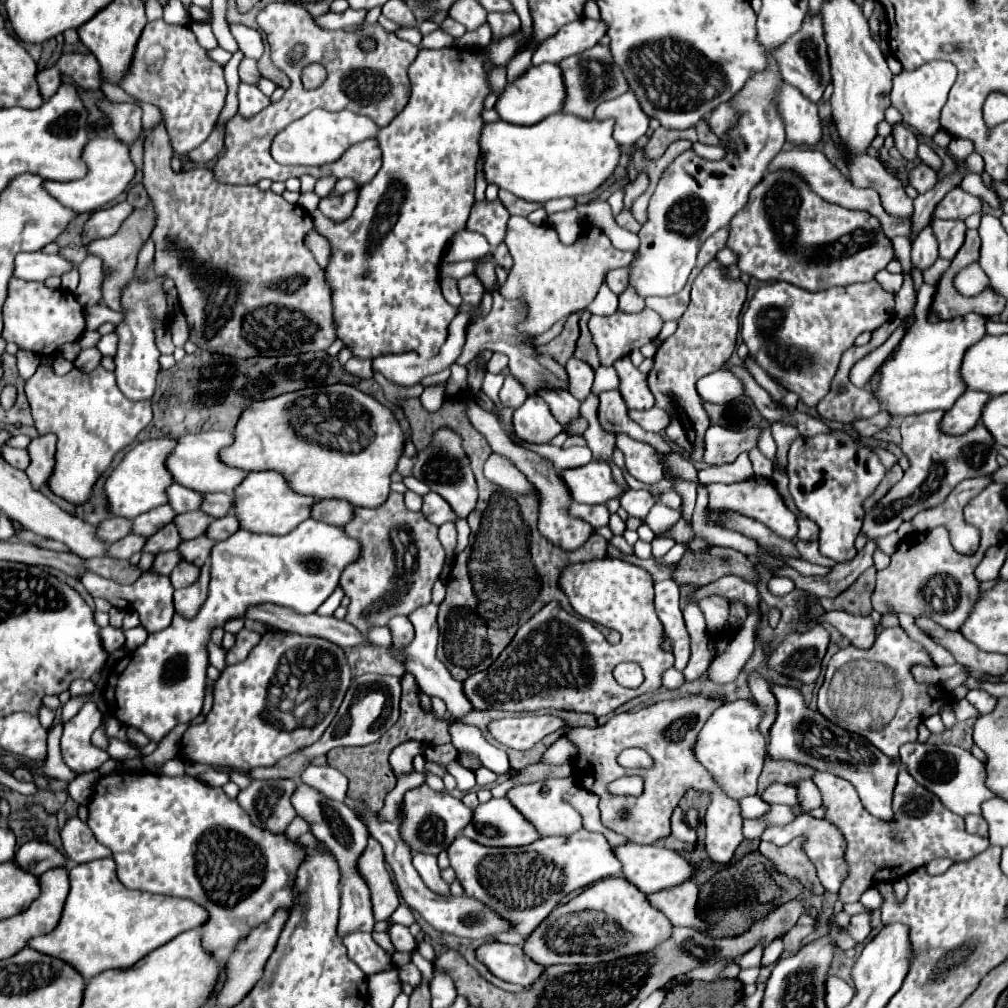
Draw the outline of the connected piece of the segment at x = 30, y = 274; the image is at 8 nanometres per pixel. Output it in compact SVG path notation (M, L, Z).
M18 253L14 261L14 277L24 281L46 281L52 275L64 275L72 265L58 255Z

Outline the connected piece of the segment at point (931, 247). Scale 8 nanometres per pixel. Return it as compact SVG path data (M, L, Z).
M926 227L918 239L912 241L912 267L918 271L926 271L938 259L938 247L932 235L932 229Z

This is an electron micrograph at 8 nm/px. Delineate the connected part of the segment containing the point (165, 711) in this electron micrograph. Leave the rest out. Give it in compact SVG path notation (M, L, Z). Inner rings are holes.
M306 519L296 529L292 529L284 537L266 537L266 535L254 535L236 531L226 541L220 541L212 547L210 553L210 587L208 597L202 603L196 617L188 619L180 613L174 615L172 623L158 631L150 633L146 643L138 649L130 651L126 657L122 657L110 677L106 687L102 689L104 701L108 705L108 711L126 727L136 727L142 731L150 741L158 743L162 741L178 723L188 723L196 715L202 713L204 705L204 691L206 691L206 667L208 667L208 641L216 627L222 627L226 621L232 619L244 619L246 611L254 605L272 603L272 605L284 605L294 609L296 613L308 615L314 613L328 595L336 589L342 569L354 561L358 555L358 541L346 537L342 527L326 525L322 521Z

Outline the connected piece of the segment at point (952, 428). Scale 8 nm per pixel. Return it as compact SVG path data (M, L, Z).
M966 391L954 407L950 407L942 421L940 421L940 431L946 435L962 435L974 427L980 419L980 411L984 403L988 401L988 395L982 391Z

